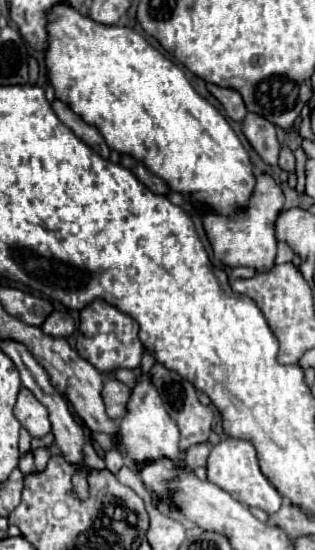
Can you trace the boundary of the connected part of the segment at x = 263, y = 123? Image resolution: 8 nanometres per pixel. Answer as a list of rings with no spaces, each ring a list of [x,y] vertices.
[[[247,114],[247,118],[243,120],[243,134],[265,164],[277,166],[281,146],[277,140],[275,126],[271,122],[257,114]]]

